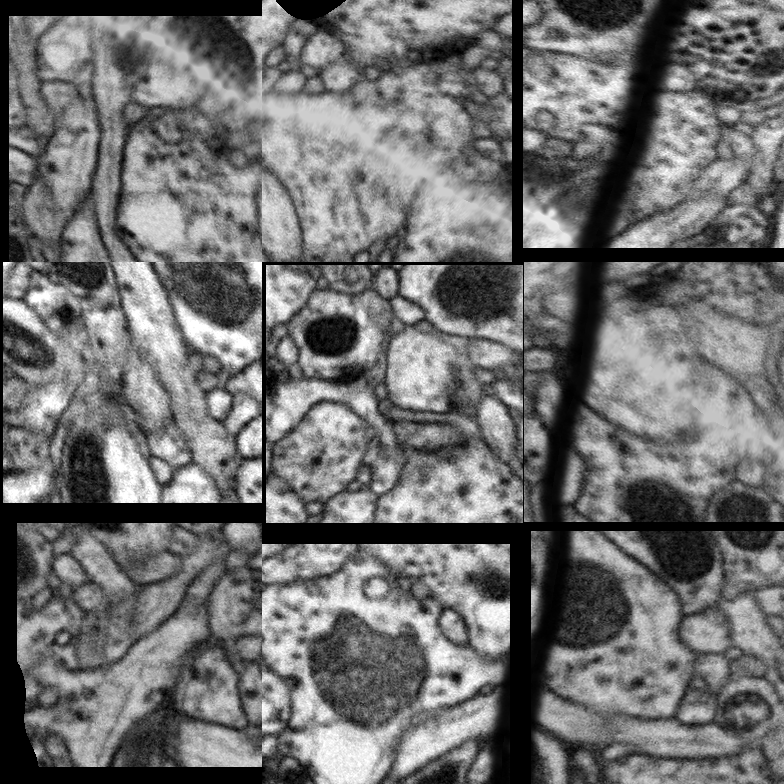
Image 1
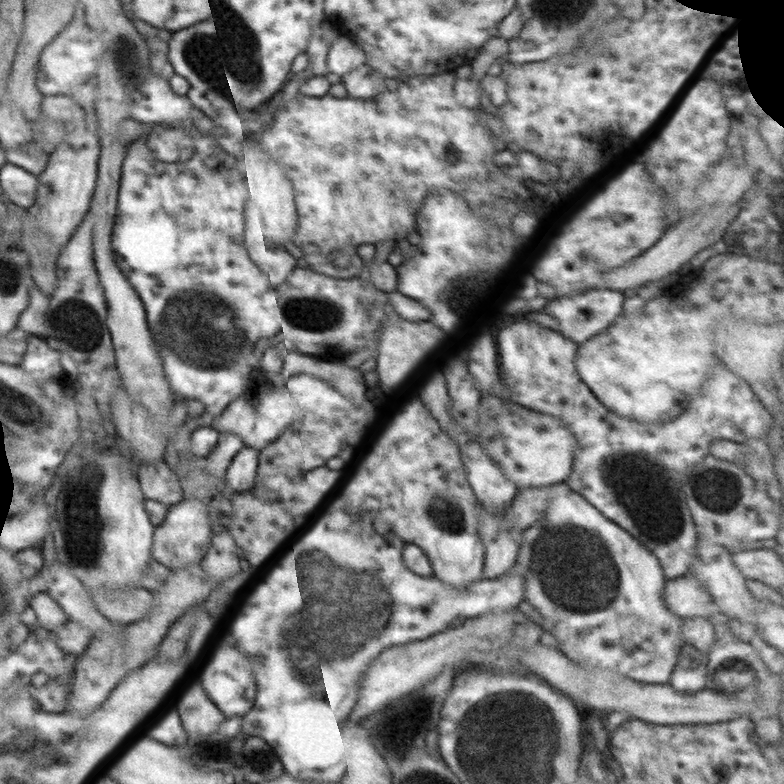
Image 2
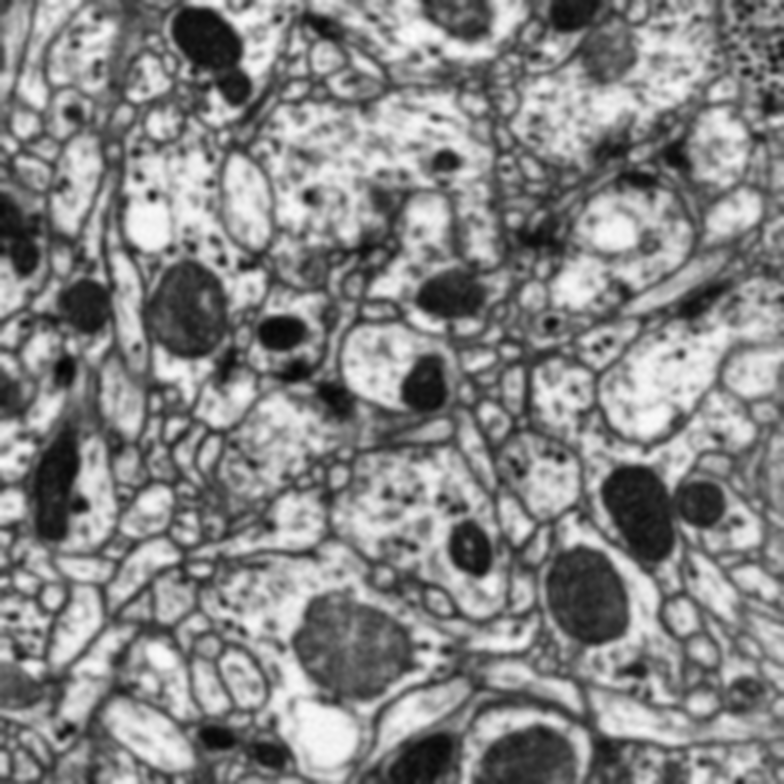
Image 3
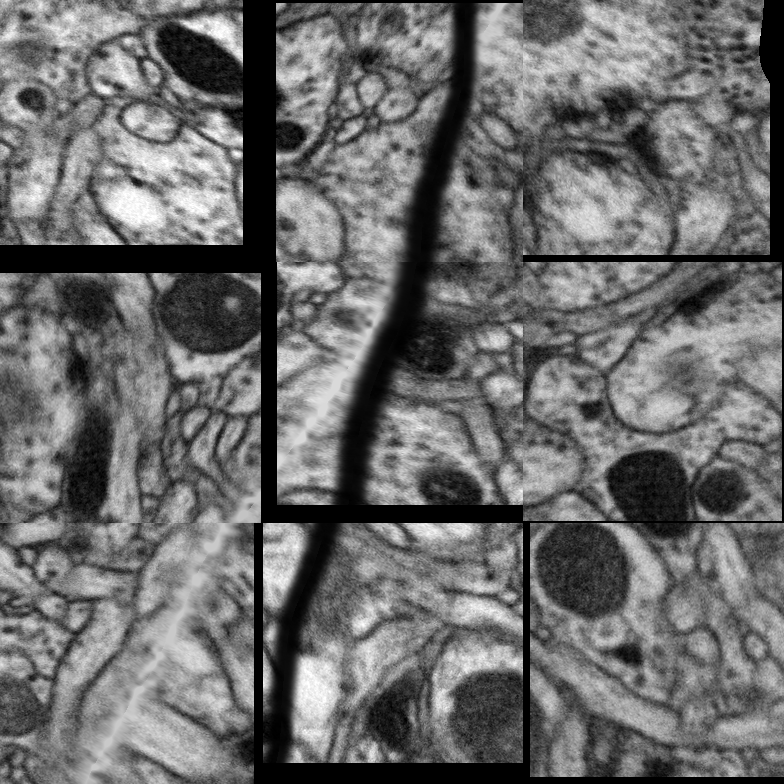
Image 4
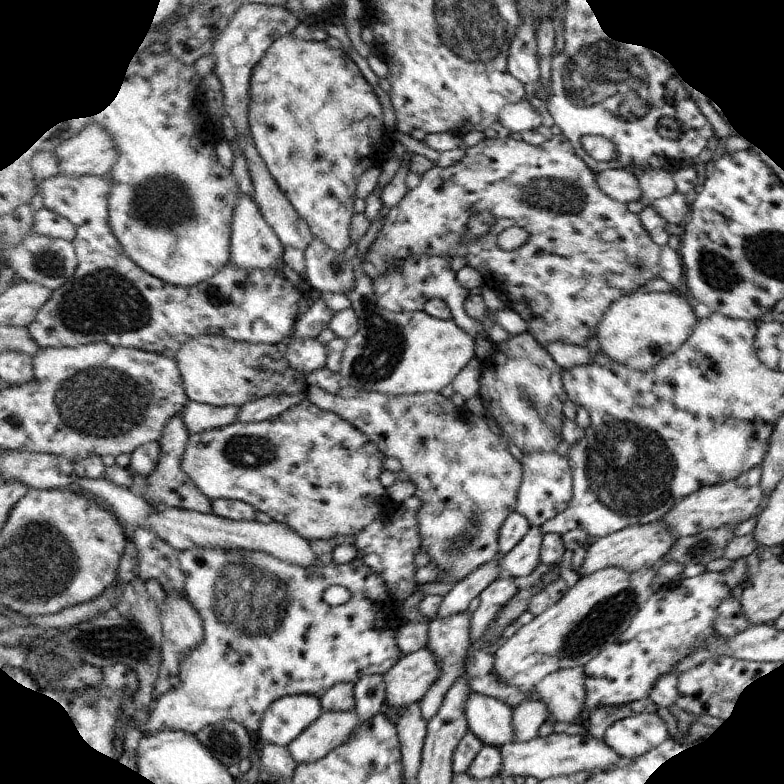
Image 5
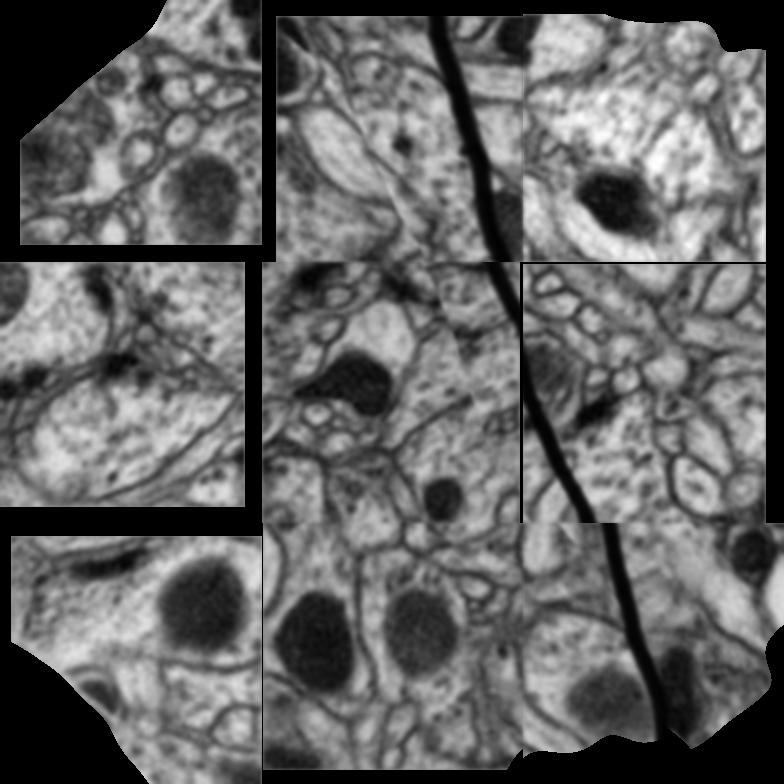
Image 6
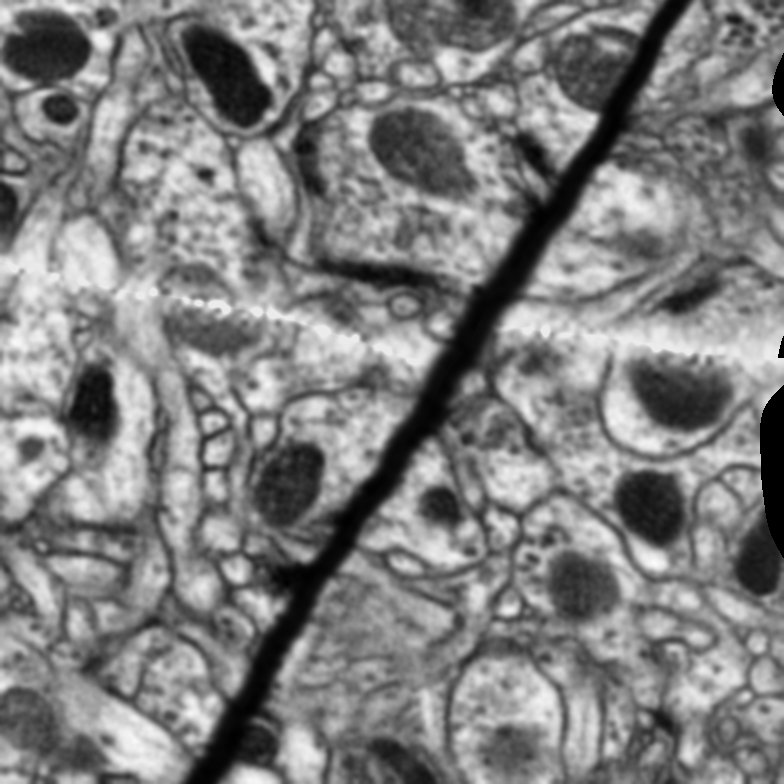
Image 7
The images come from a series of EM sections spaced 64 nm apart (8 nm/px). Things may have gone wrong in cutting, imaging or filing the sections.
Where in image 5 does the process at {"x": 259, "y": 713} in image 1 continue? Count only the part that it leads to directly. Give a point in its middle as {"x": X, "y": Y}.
{"x": 329, "y": 730}

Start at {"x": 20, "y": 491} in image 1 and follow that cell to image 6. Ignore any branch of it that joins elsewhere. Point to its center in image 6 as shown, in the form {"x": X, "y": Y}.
{"x": 691, "y": 228}

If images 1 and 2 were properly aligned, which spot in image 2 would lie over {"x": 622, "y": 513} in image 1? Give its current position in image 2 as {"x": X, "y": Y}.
{"x": 606, "y": 487}

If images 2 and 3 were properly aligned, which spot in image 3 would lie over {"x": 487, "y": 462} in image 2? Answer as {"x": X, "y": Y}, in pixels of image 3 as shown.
{"x": 514, "y": 496}

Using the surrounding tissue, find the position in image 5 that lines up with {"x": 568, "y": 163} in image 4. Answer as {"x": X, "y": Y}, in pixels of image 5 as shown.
{"x": 366, "y": 96}

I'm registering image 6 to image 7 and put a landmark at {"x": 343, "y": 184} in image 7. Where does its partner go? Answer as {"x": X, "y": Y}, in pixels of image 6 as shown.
{"x": 283, "y": 202}

